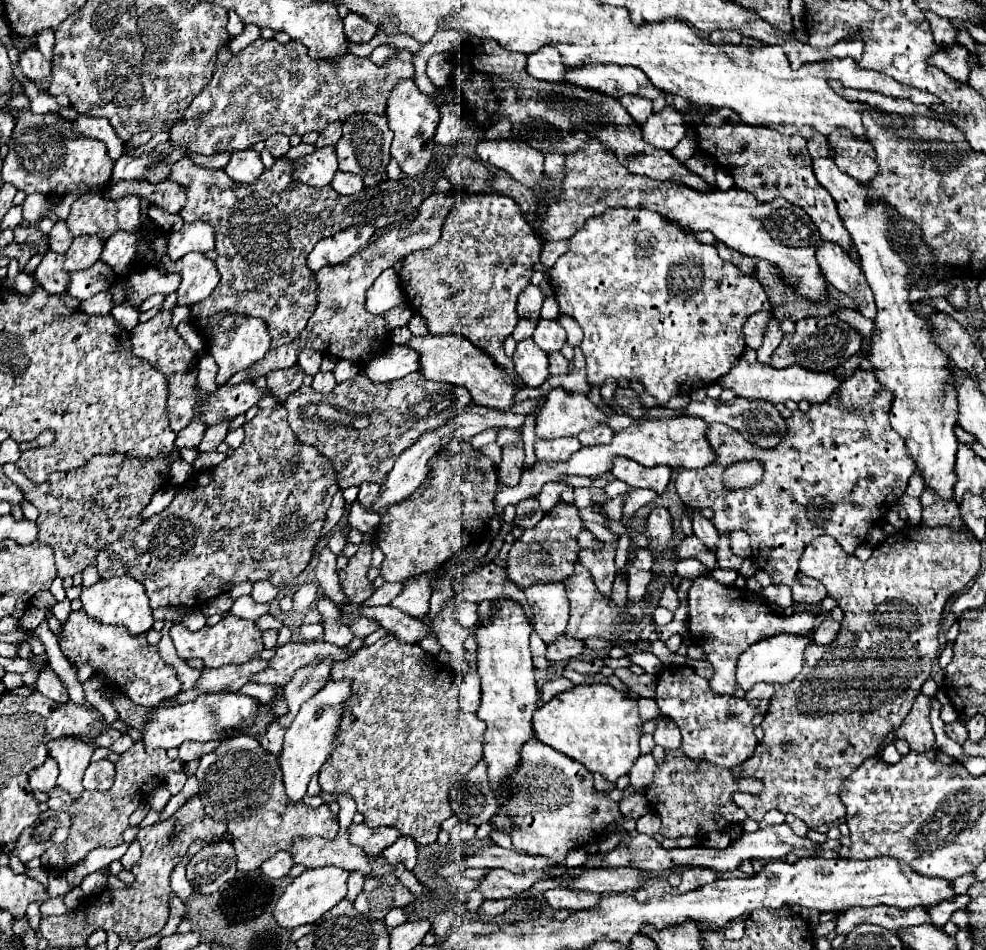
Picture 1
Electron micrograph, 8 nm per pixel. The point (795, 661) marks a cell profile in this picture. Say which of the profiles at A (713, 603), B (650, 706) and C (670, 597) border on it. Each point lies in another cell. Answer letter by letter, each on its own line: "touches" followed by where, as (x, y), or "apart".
A: touches (761, 640)
B: apart
C: apart

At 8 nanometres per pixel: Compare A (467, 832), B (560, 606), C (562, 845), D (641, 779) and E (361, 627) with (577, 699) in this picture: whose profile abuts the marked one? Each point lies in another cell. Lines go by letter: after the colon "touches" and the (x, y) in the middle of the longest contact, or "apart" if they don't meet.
A: apart
B: apart
C: touches (564, 754)
D: touches (633, 764)
E: apart

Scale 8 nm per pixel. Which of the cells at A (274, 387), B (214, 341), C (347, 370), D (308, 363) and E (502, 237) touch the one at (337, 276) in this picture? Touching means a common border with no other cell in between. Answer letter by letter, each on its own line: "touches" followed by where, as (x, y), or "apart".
A: touches (280, 368)
B: touches (258, 360)
C: touches (350, 361)
D: touches (311, 349)
E: touches (438, 237)

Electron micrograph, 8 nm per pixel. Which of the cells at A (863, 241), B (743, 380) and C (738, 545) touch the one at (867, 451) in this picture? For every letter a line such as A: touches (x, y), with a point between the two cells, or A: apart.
A: touches (889, 418)
B: touches (822, 403)
C: touches (750, 539)

